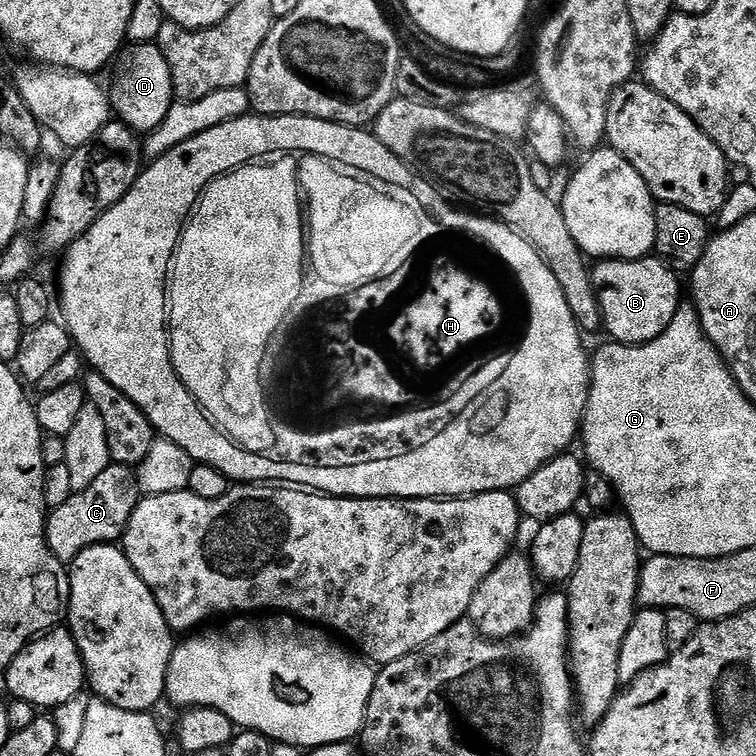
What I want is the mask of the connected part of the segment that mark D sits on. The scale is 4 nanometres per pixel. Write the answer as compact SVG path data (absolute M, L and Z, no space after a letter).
M155 43L127 45L120 53L115 65L118 74L112 88L109 87L109 105L117 119L134 129L138 134L152 132L165 120L170 106L175 103L173 79L170 78L170 66L166 63Z

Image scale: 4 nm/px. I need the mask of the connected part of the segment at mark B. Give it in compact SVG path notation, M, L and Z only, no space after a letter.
M655 255L645 256L643 260L602 260L591 269L592 281L596 297L600 303L600 318L603 331L609 332L611 339L617 344L645 344L674 322L674 314L678 314L682 297L680 297L680 280L677 269Z

